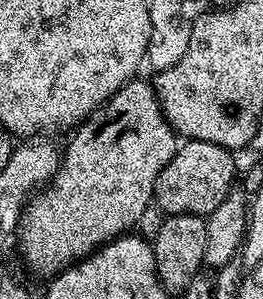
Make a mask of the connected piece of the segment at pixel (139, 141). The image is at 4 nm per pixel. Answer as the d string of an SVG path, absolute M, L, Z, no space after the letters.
M140 80L119 88L119 92L112 94L109 101L100 110L90 114L72 134L73 139L63 146L61 165L53 173L53 179L25 203L19 223L21 254L26 264L48 276L60 274L75 260L86 258L106 242L114 242L122 234L130 233L143 215L146 203L153 202L155 180L159 180L159 172L163 172L163 168L167 168L169 161L177 155L179 145L178 135L173 133L161 110L156 89Z

